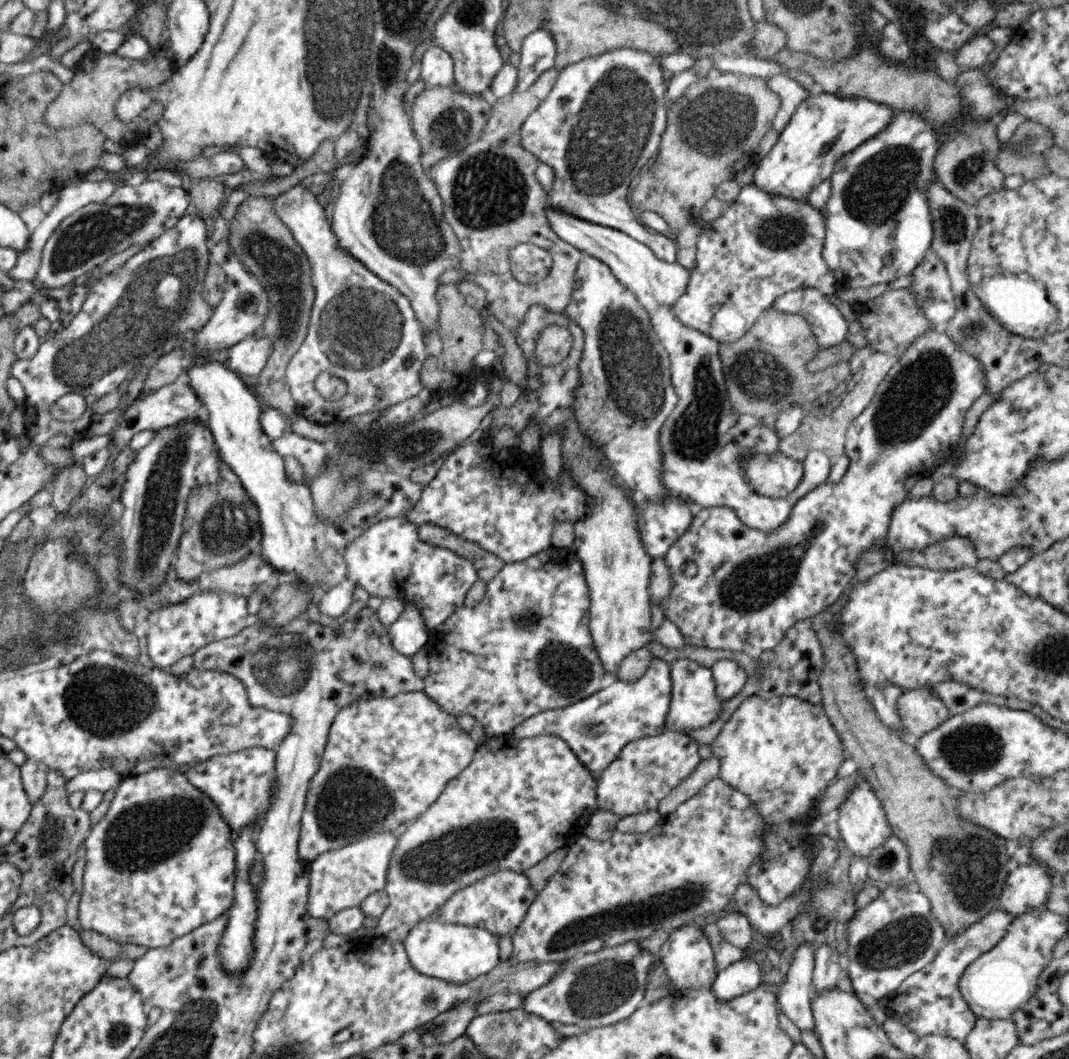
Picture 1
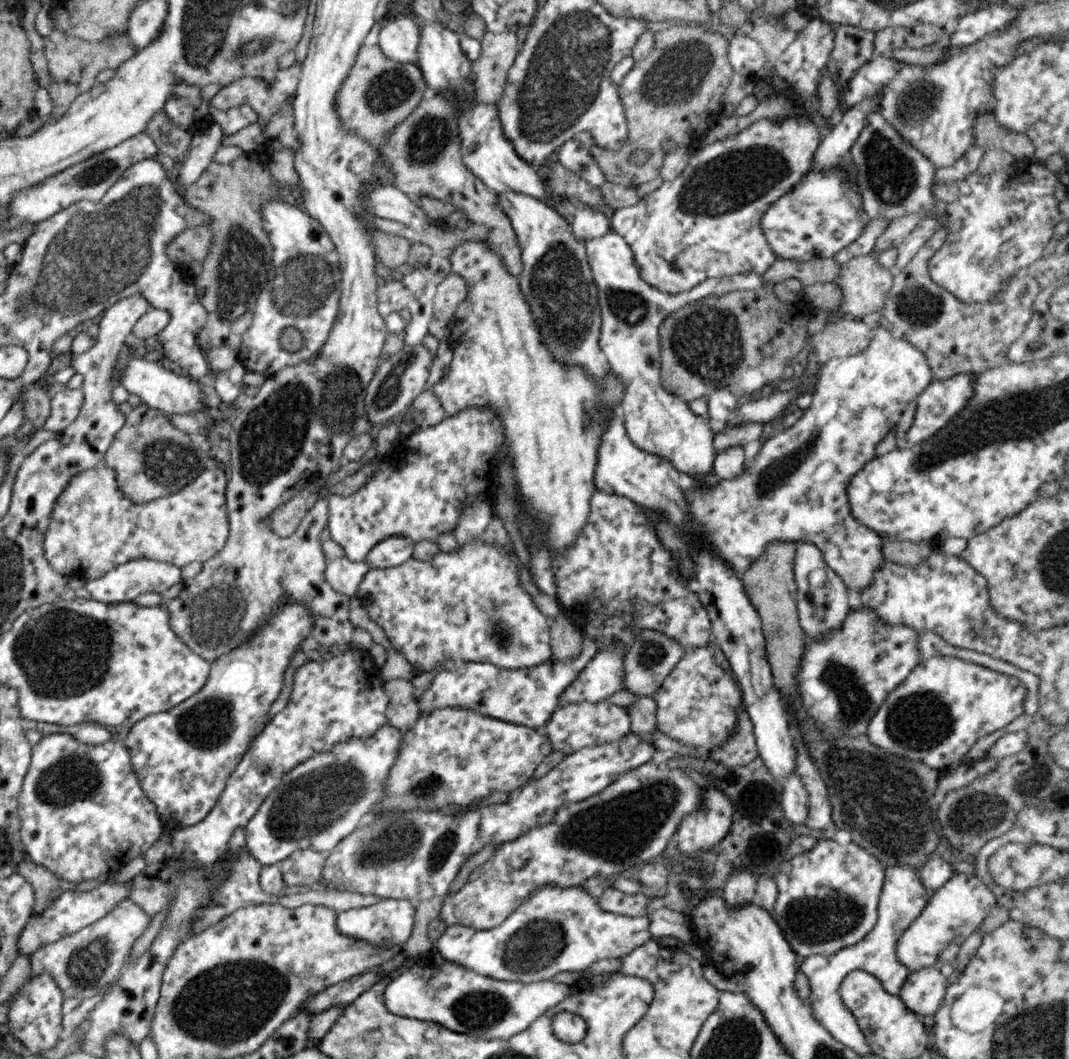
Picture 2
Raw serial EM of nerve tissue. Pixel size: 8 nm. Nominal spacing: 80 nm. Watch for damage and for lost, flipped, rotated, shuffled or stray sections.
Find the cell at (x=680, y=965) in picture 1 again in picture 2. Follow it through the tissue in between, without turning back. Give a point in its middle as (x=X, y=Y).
(x=613, y=900)

